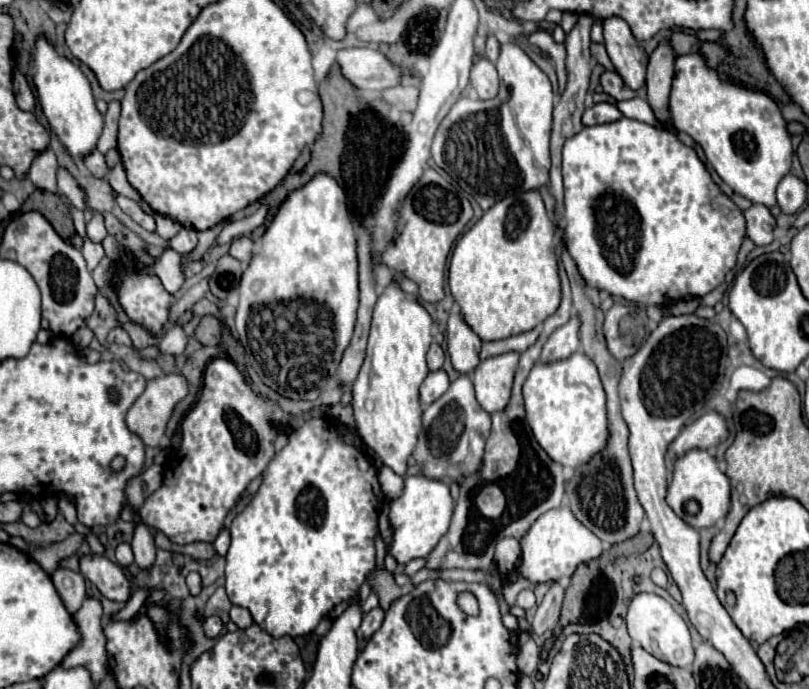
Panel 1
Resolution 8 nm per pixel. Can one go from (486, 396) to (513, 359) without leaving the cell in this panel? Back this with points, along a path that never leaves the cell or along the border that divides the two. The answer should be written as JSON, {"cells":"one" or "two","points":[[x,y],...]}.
{"cells":"one","points":[[497,379]]}

